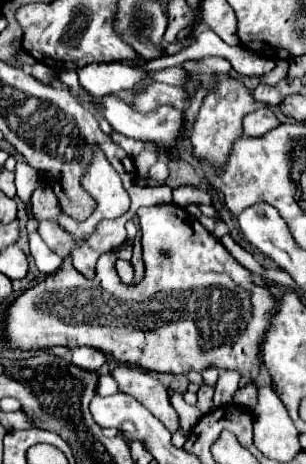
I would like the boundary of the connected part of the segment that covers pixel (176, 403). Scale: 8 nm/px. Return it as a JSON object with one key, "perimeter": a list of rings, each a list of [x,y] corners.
{"perimeter":[[[173,394],[173,396],[171,396],[171,406],[175,408],[175,412],[177,412],[177,416],[179,416],[179,428],[185,430],[185,432],[193,430],[193,426],[195,426],[195,424],[199,422],[199,418],[201,418],[199,410],[197,410],[195,406],[185,404],[185,400],[183,400],[181,394]]]}

